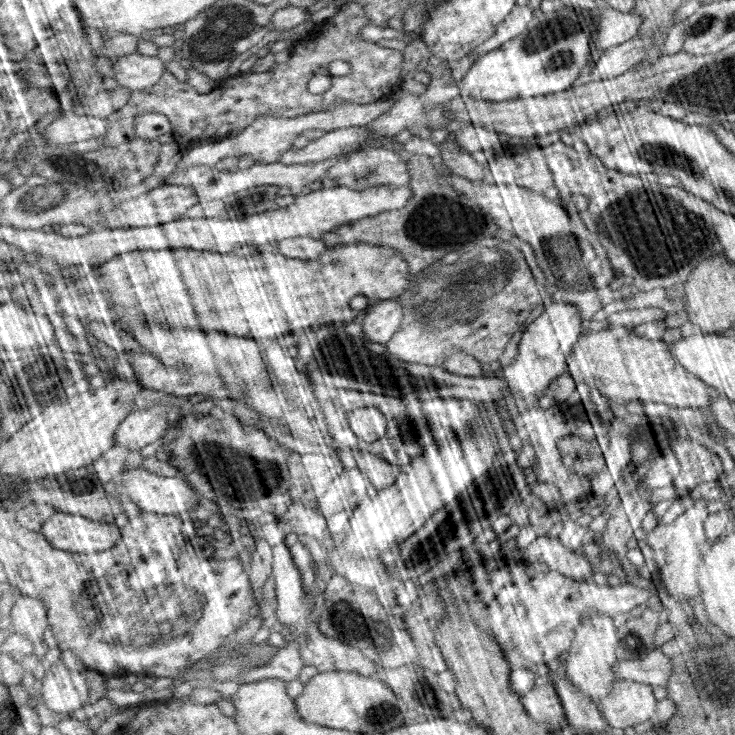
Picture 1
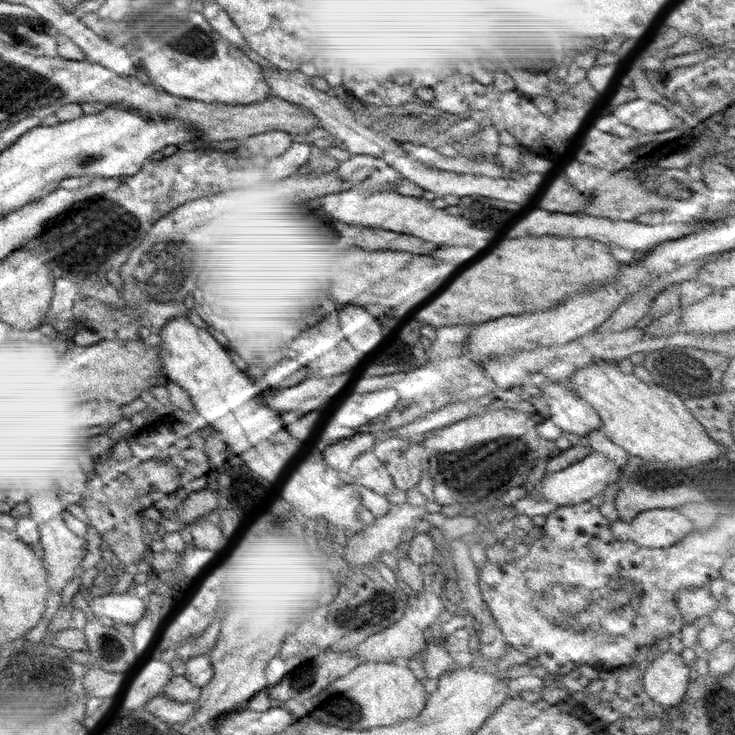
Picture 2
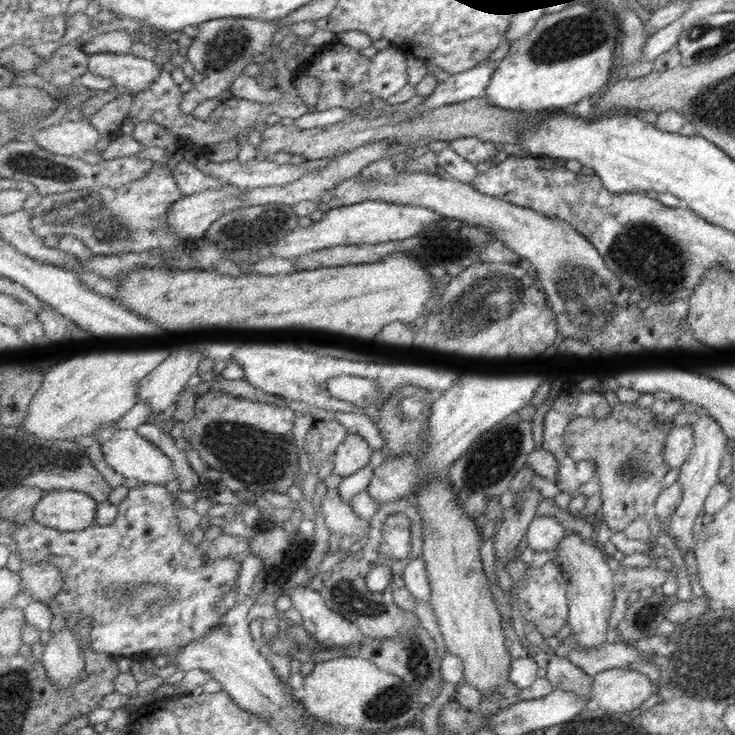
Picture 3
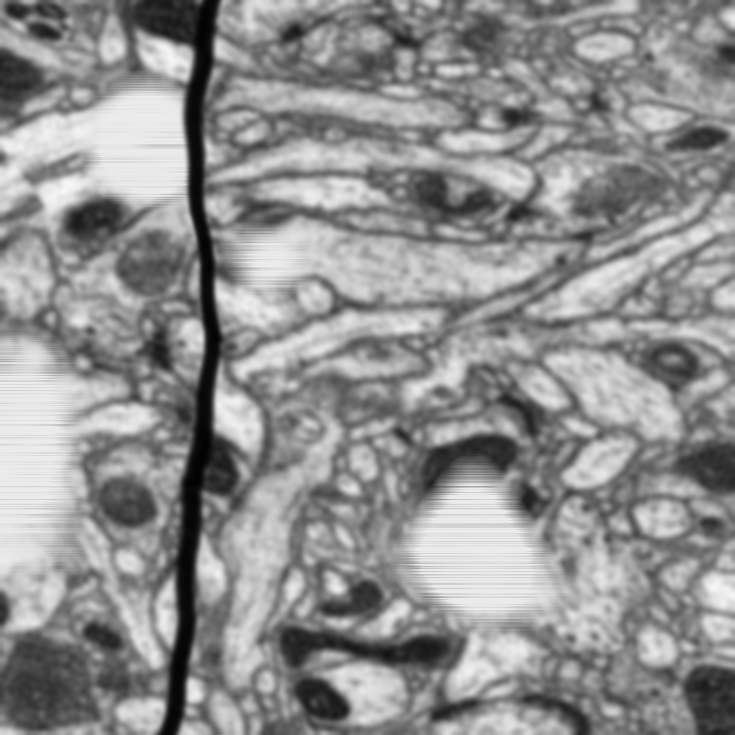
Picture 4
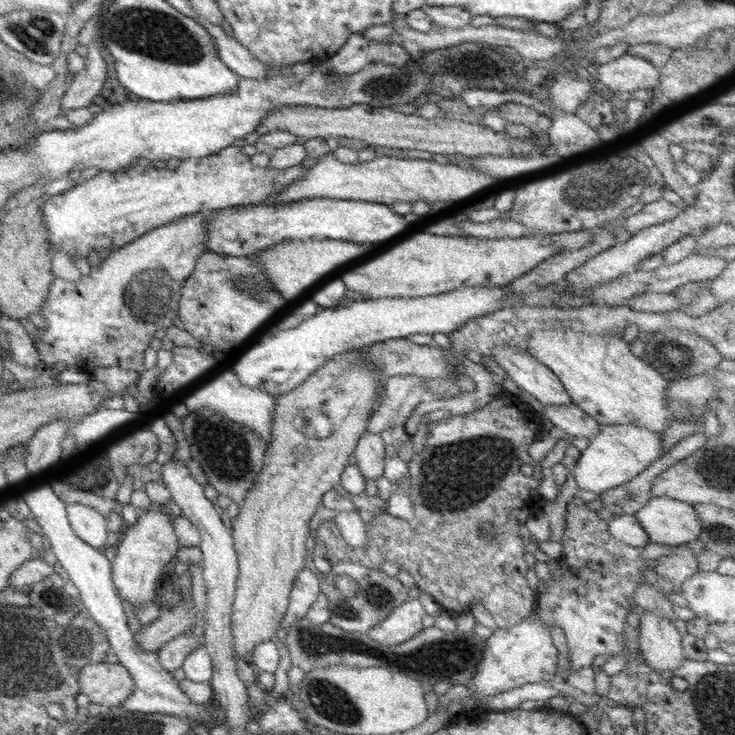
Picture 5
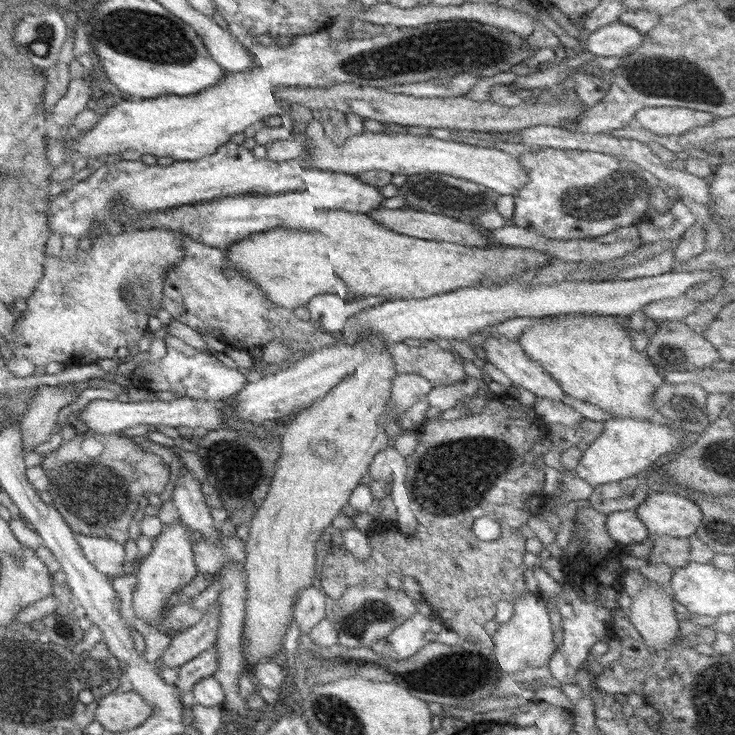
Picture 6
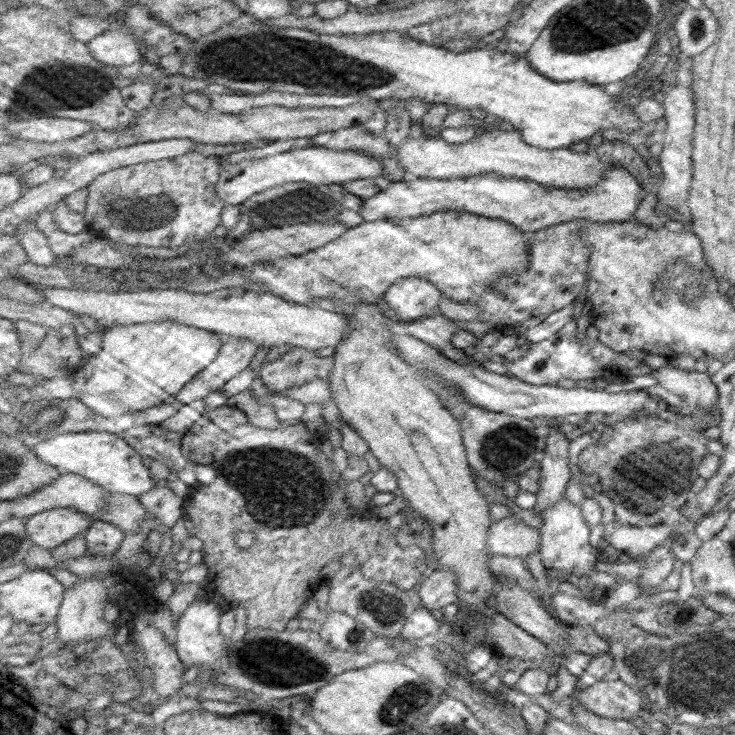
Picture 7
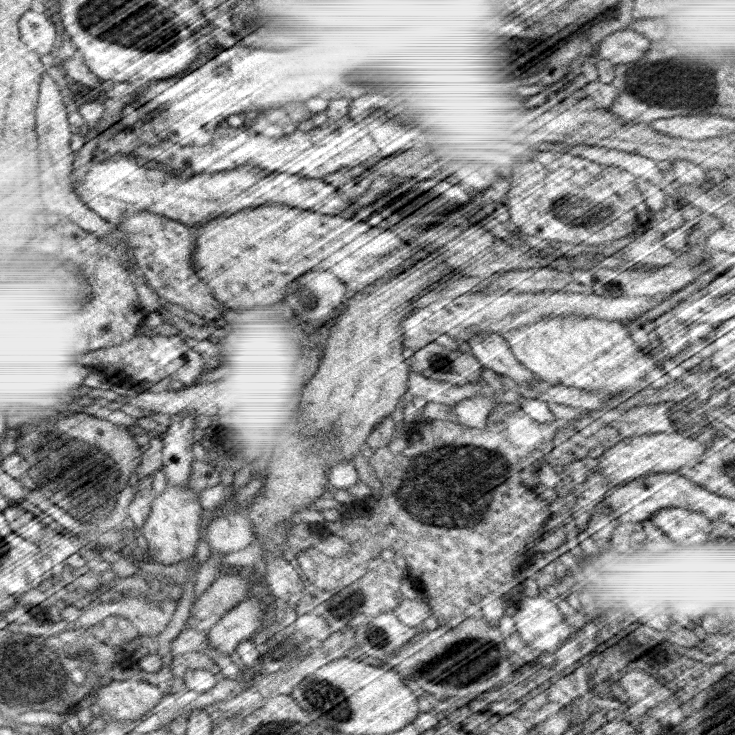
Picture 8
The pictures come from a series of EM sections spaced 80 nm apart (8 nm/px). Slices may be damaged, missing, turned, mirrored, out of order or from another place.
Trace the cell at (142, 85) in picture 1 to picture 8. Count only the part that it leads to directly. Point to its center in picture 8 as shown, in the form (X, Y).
(624, 46)

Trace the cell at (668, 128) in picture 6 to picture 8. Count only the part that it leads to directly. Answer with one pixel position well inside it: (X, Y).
(686, 128)

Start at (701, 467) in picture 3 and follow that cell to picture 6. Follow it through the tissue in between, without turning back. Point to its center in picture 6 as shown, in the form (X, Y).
(39, 422)

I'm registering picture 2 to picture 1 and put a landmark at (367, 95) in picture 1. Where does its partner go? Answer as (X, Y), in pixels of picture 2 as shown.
(377, 103)

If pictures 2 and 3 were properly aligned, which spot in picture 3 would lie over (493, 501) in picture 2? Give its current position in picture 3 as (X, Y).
(231, 486)

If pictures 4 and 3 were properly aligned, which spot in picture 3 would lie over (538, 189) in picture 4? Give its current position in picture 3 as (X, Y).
(182, 219)

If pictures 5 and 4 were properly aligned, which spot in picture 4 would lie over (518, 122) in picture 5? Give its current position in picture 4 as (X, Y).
(493, 96)

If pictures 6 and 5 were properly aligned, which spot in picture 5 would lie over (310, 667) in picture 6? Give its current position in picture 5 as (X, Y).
(300, 647)

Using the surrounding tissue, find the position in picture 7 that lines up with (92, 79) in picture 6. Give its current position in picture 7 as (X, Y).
(647, 68)

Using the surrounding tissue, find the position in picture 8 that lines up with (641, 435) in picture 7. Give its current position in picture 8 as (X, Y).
(93, 435)

